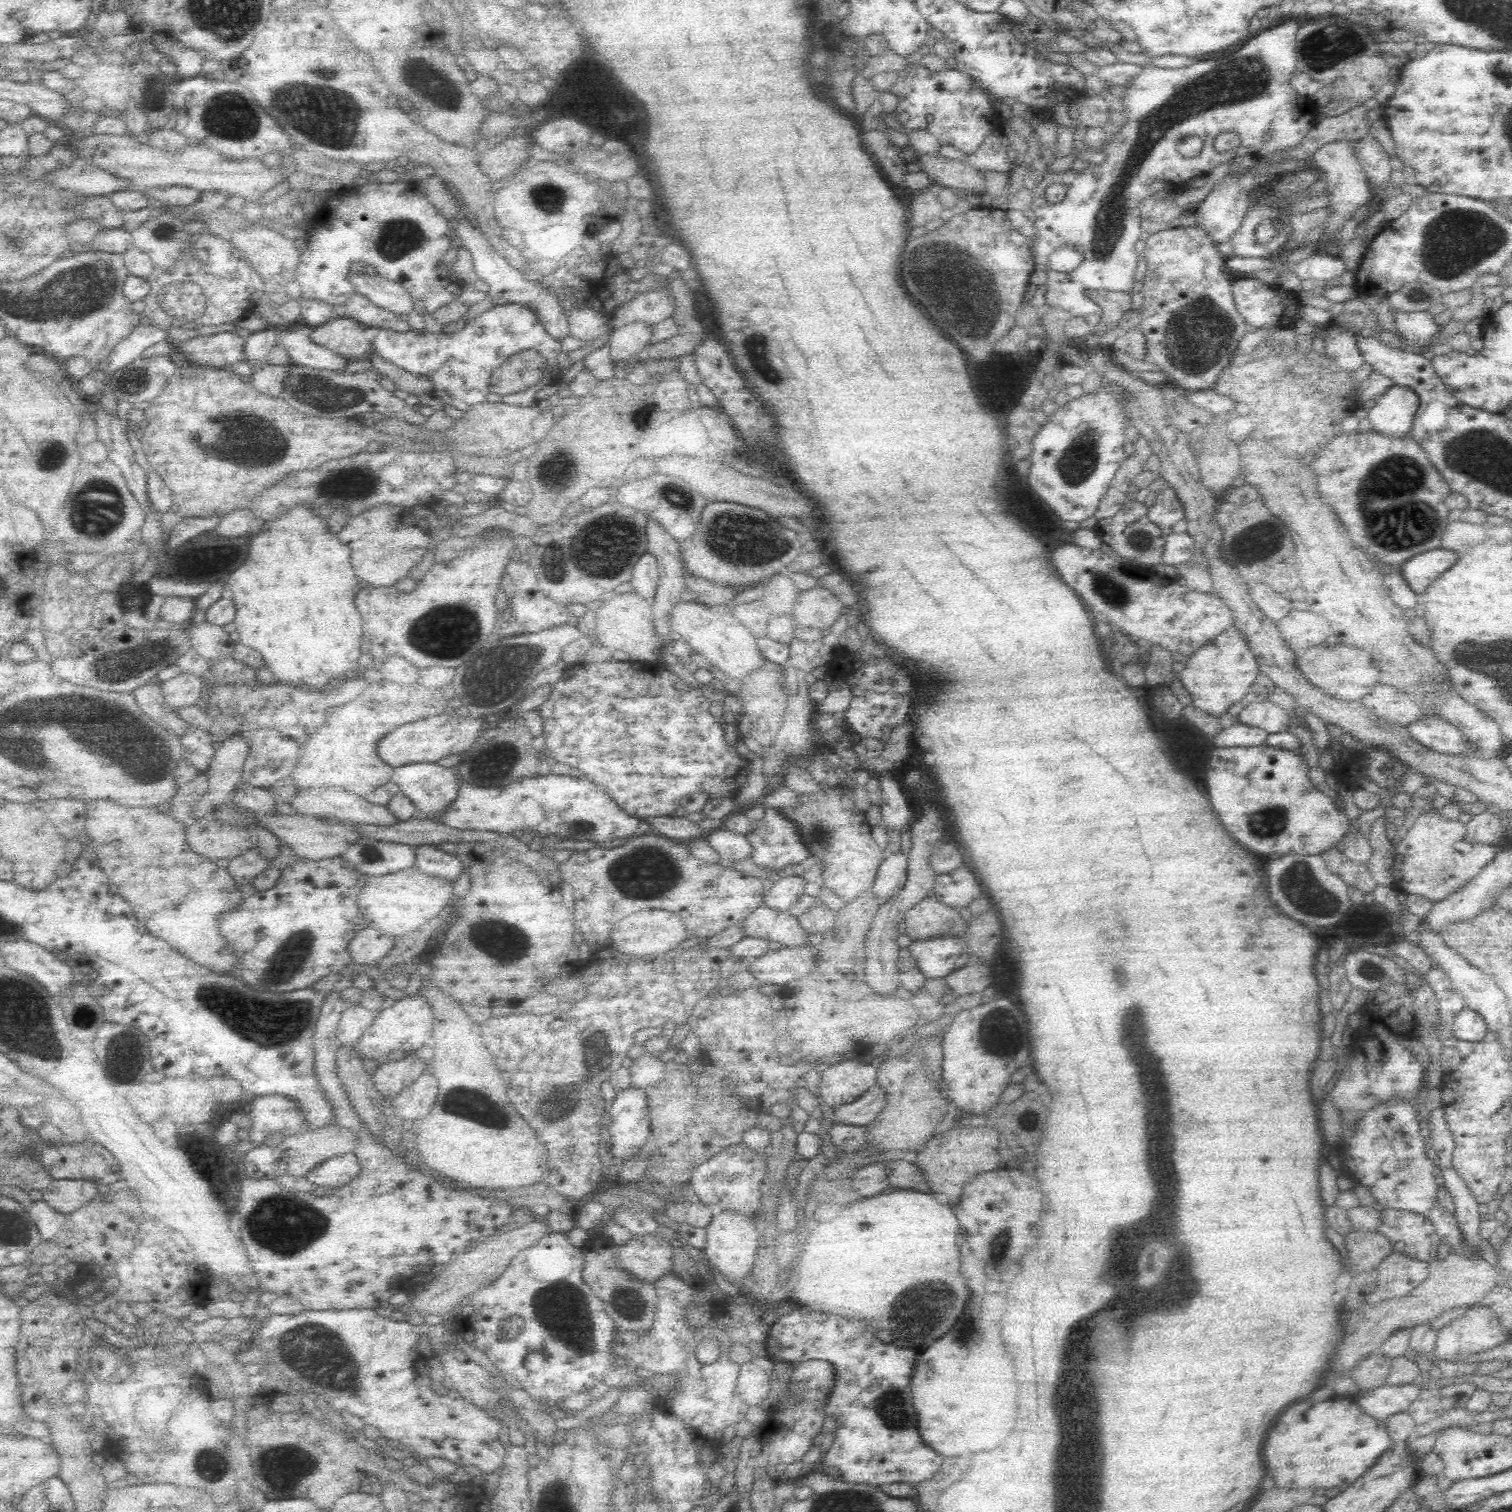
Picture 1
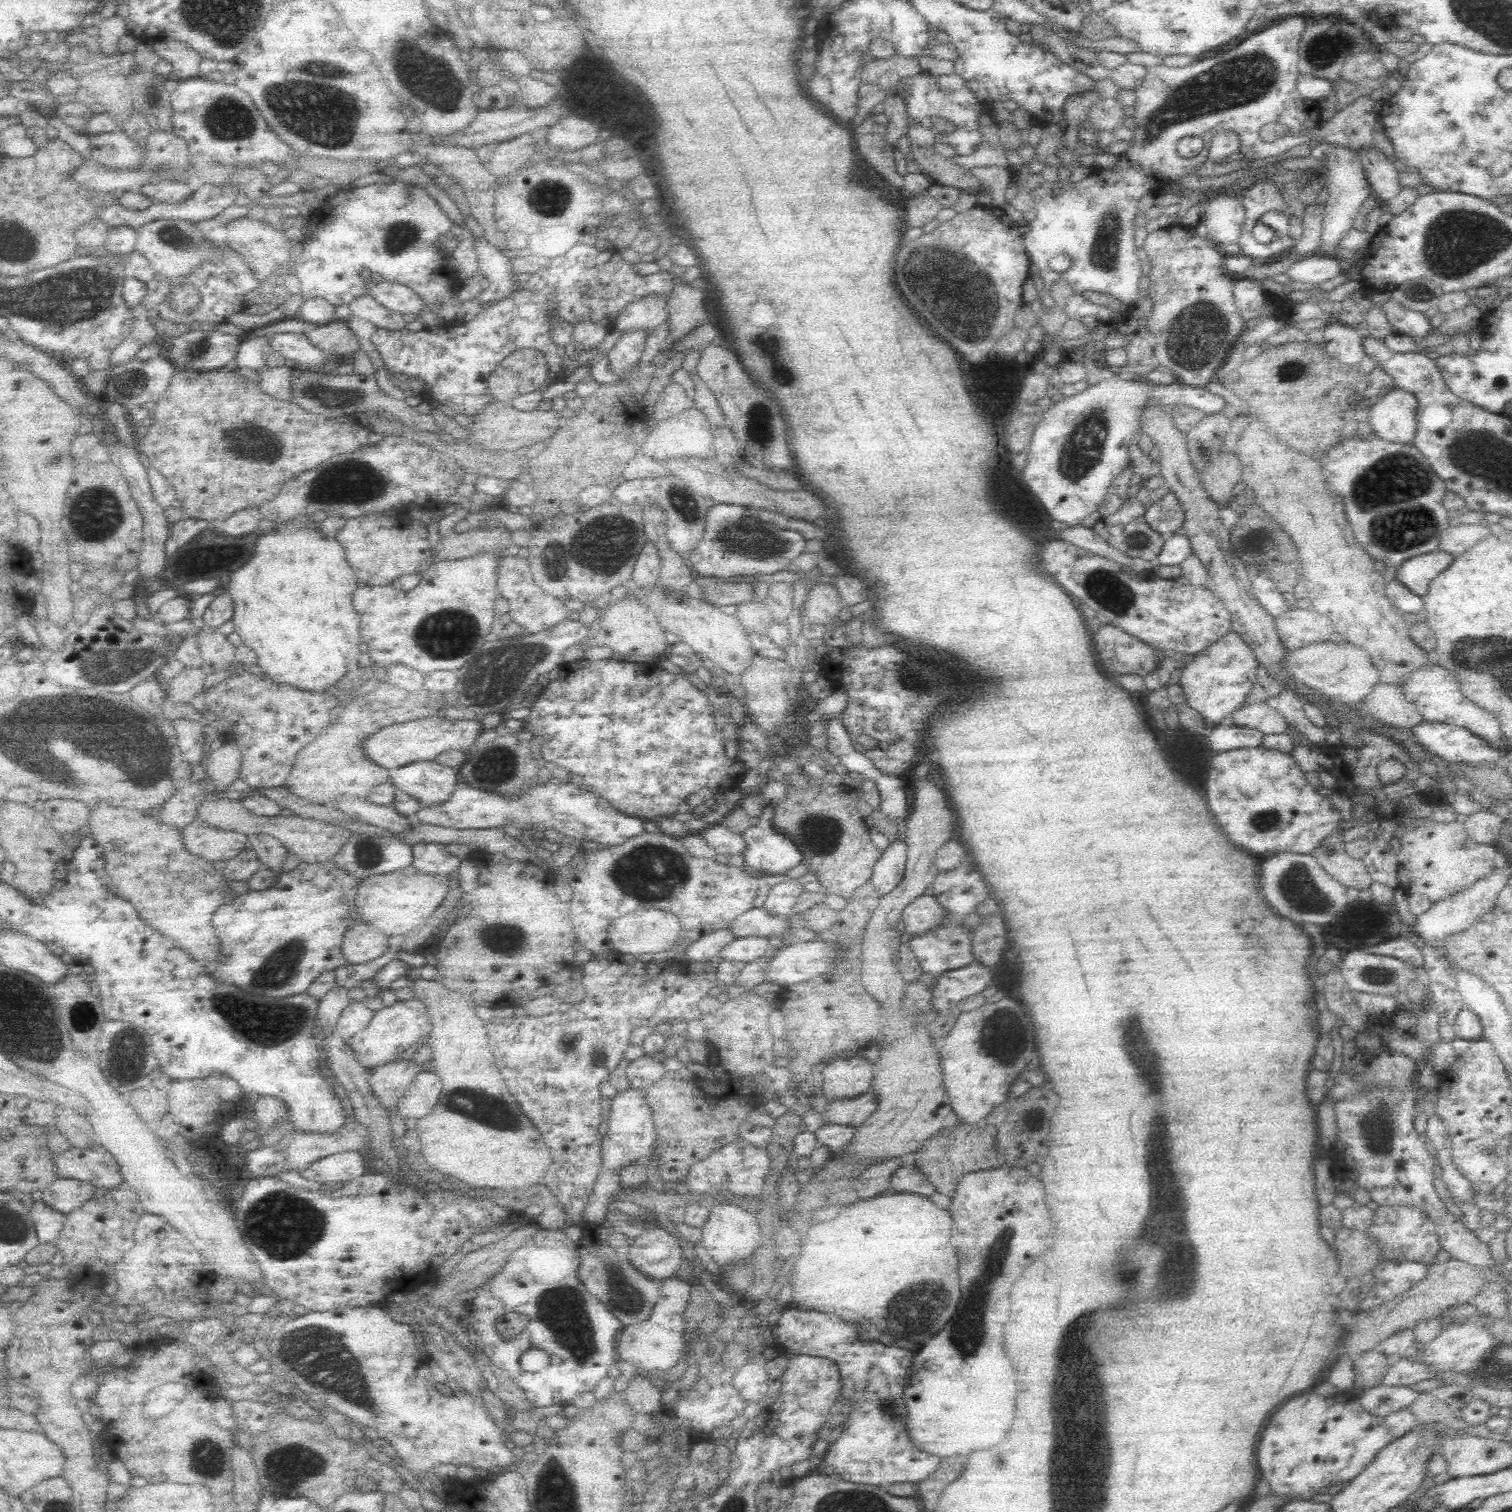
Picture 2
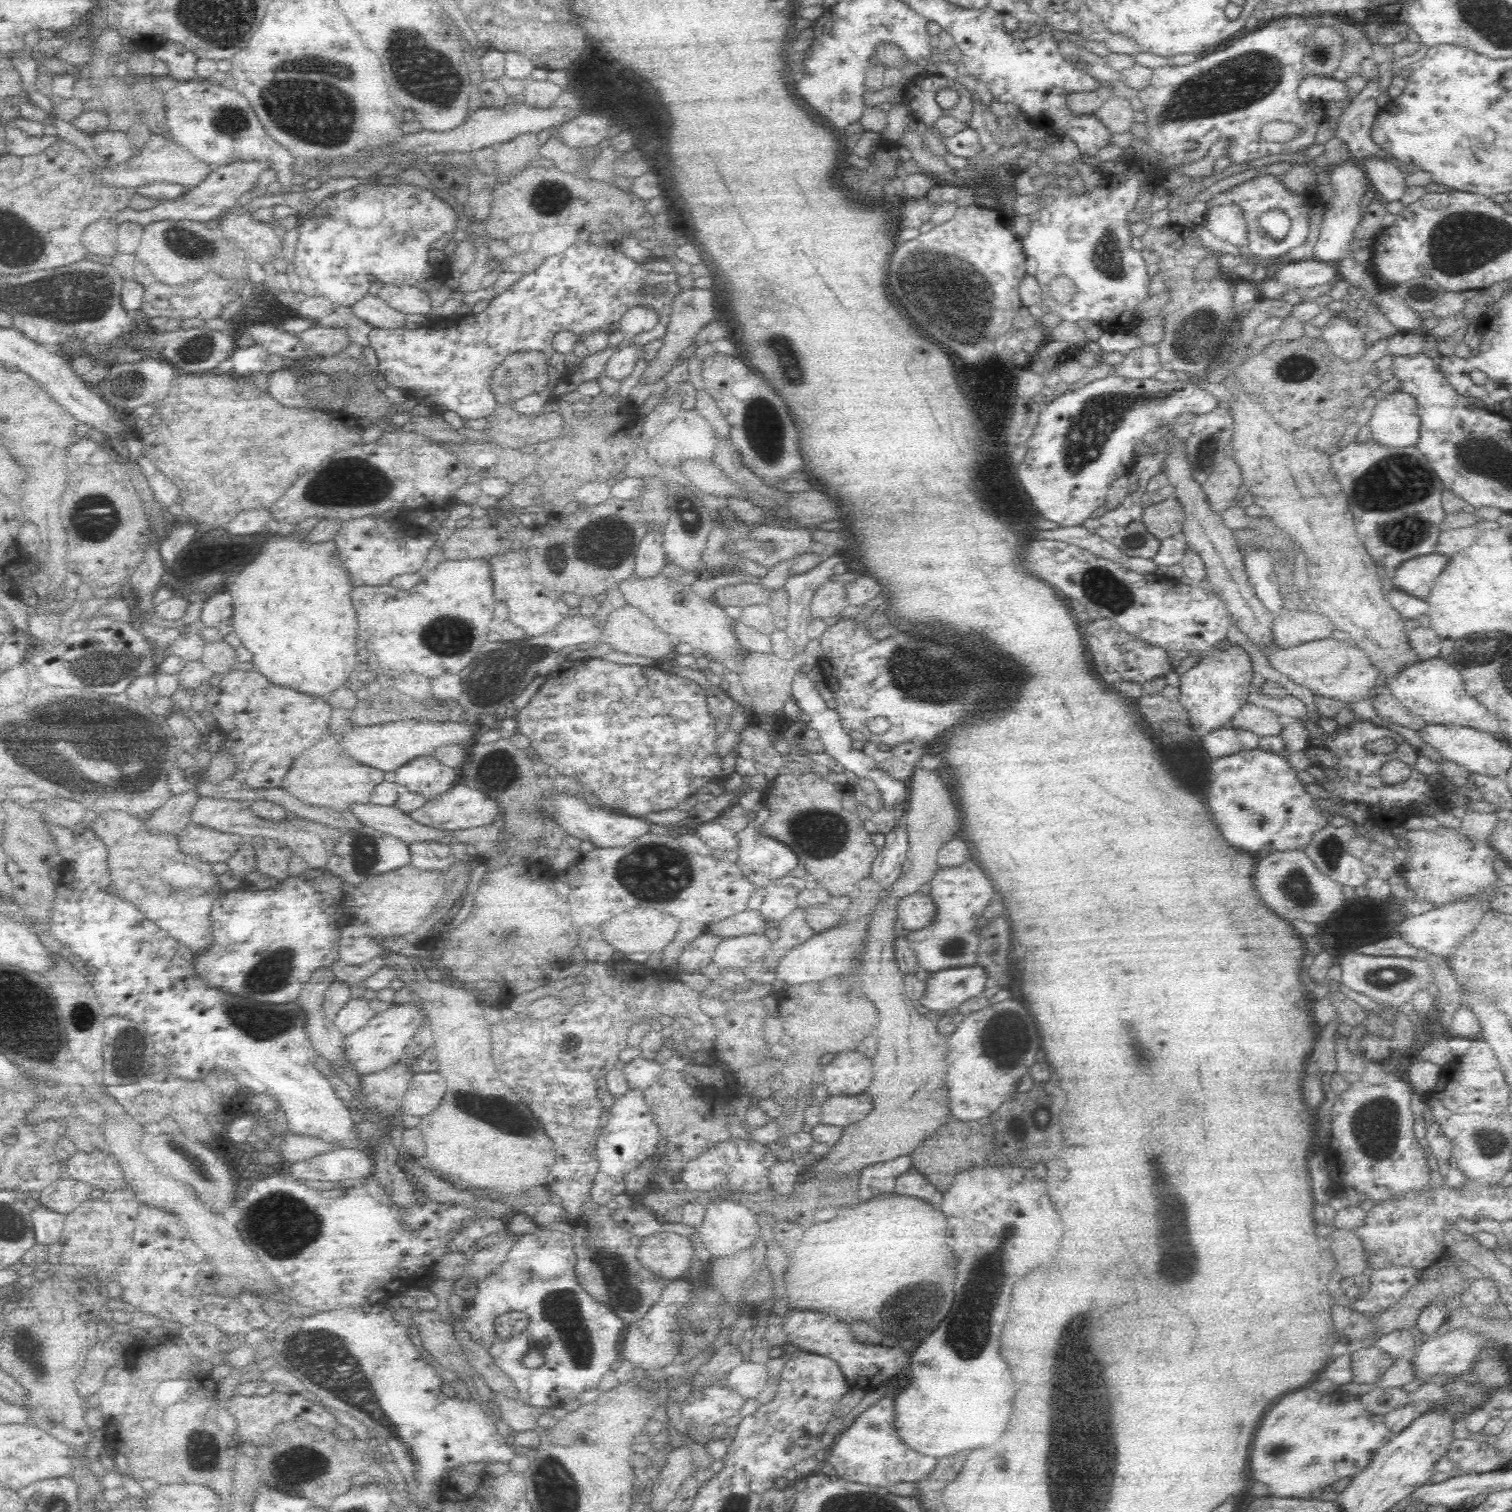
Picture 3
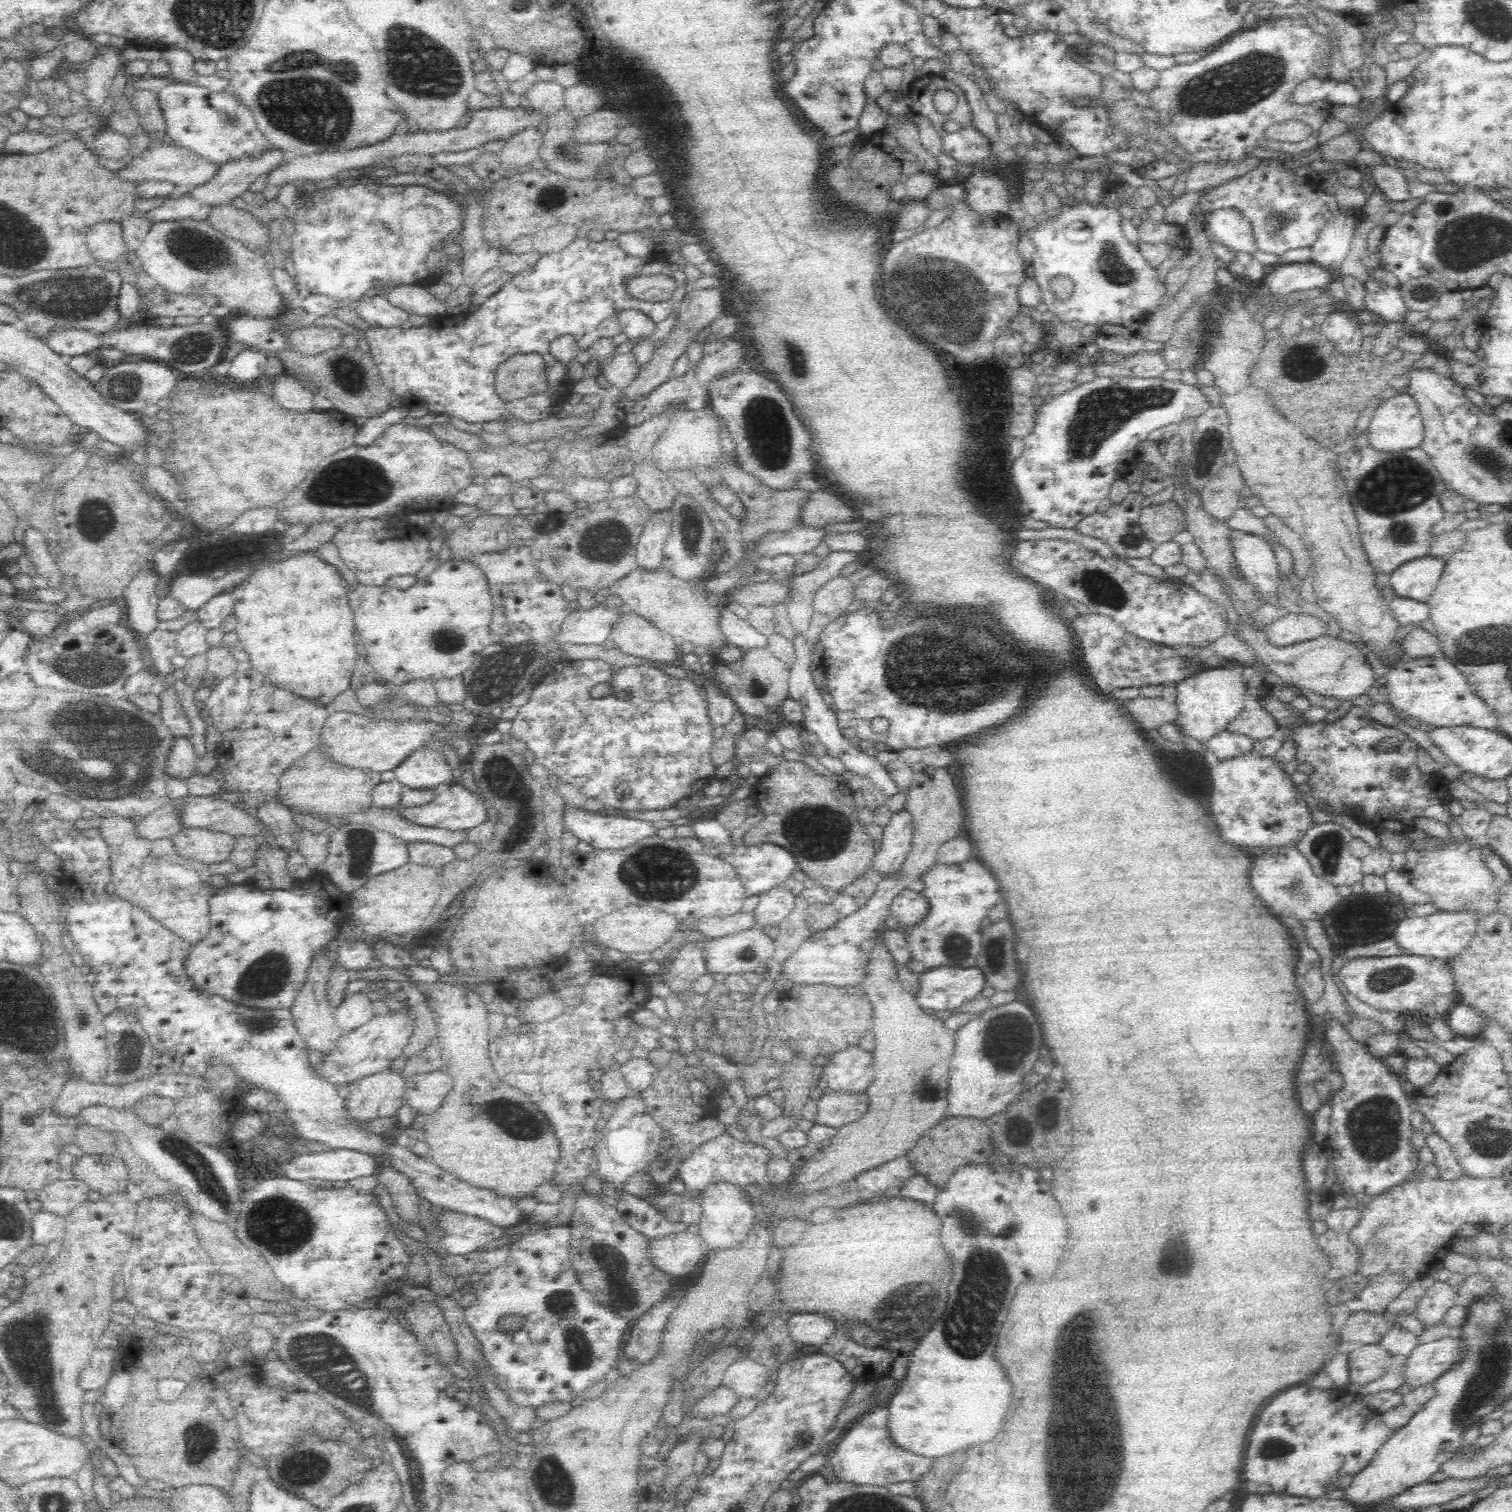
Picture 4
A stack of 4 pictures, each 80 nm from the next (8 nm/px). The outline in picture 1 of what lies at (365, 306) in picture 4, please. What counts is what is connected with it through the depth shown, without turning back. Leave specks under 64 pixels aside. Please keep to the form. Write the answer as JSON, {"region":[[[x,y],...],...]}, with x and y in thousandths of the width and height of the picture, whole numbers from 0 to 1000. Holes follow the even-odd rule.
{"region":[[[233,194],[226,204],[227,209],[233,210],[242,217],[261,220],[272,220],[275,218],[270,210],[253,205],[238,194]]]}

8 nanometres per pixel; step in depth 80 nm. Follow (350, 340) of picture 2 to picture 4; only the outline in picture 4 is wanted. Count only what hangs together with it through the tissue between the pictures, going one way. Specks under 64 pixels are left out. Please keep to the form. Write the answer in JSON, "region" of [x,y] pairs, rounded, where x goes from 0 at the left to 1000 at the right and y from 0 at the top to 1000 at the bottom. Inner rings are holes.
{"region":[[[205,215],[190,220],[193,231],[199,235],[206,235],[227,229],[228,220],[222,217]]]}

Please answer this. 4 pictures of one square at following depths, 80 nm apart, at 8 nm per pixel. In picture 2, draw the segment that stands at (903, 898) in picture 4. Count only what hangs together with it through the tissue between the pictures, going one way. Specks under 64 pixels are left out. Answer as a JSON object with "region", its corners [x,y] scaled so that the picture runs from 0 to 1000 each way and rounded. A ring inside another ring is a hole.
{"region":[[[609,593],[598,601],[596,614],[603,620],[614,617],[626,608],[627,604],[619,593]]]}

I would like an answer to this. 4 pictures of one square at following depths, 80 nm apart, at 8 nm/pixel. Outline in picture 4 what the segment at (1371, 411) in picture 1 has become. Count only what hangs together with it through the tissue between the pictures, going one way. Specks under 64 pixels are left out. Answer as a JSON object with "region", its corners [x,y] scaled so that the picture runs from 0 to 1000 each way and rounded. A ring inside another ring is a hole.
{"region":[[[927,259],[927,261],[918,265],[914,264],[907,276],[905,282],[903,284],[905,294],[911,298],[930,298],[939,295],[942,286],[941,278],[939,274],[938,267],[934,262]]]}

